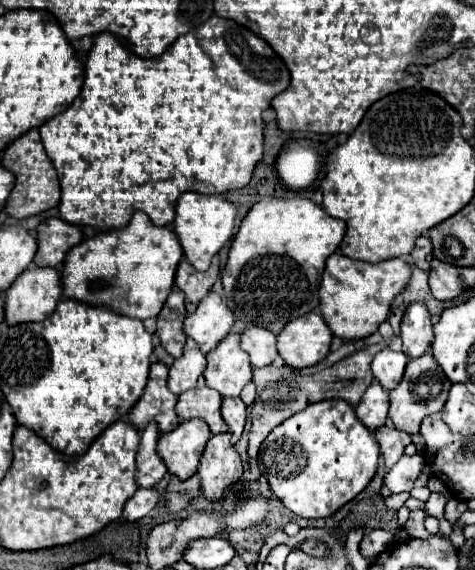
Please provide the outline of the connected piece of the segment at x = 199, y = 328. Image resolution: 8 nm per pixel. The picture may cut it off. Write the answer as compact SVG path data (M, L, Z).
M211 291L207 293L207 297L203 297L195 313L185 317L183 331L187 333L187 337L199 343L203 353L209 353L231 331L233 323L235 317L231 309L223 303L221 295Z

